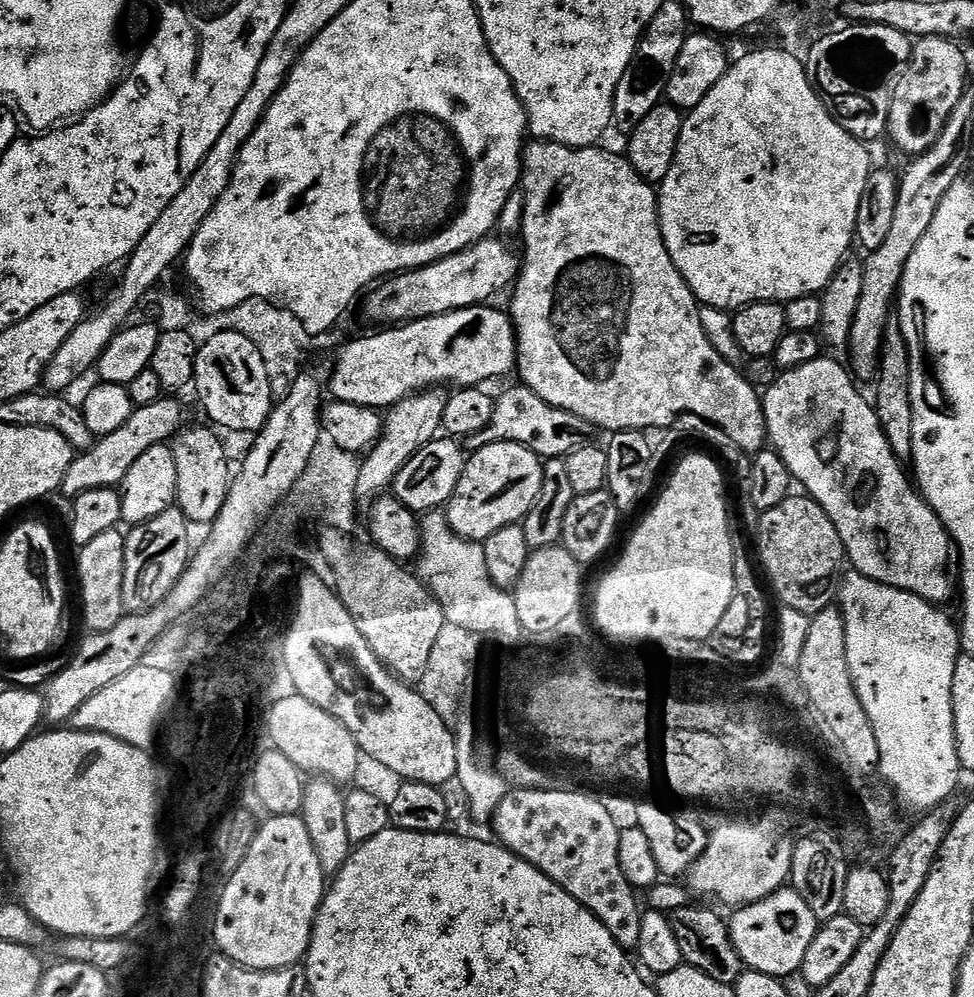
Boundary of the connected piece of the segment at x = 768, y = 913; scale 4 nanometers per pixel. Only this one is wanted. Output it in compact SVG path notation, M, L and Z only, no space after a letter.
M790 886L780 888L774 894L762 898L753 904L743 905L731 913L727 921L728 933L732 939L734 950L740 956L741 965L745 969L752 969L764 975L785 978L796 976L802 966L802 958L806 958L806 950L810 950L810 942L814 942L818 921L814 910L802 902L802 898Z

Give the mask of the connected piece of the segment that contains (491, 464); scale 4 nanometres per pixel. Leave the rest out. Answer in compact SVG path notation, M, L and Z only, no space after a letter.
M494 442L481 444L475 449L477 452L467 457L464 461L462 476L458 478L458 486L446 505L448 525L457 536L464 540L482 542L490 538L498 530L511 524L520 524L524 515L534 506L538 494L542 490L544 481L544 466L541 457L536 456L526 446L514 442Z

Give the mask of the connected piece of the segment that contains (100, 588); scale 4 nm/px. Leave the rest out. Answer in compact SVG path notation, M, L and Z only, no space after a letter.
M116 528L106 530L98 538L79 549L76 572L80 575L80 600L84 603L84 624L89 633L105 632L126 614L124 611L124 571L126 570L126 536Z

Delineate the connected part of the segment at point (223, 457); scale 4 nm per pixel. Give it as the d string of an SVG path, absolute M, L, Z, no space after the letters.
M185 426L170 441L170 447L178 466L176 504L180 513L188 519L189 525L192 526L196 524L208 526L218 518L226 502L230 483L228 452L224 449L223 442L215 436L217 433L211 427L208 428Z

